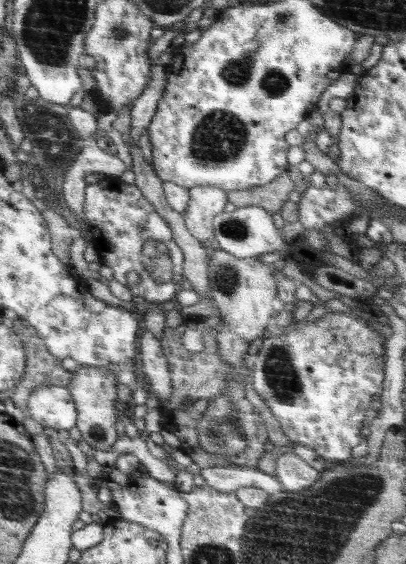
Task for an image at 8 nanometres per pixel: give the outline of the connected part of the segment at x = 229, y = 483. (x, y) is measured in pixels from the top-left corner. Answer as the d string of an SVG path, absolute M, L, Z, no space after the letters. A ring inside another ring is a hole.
M218 466L200 470L202 480L211 488L222 492L234 493L241 487L255 487L275 494L282 488L274 475L267 474L258 468L248 466Z

